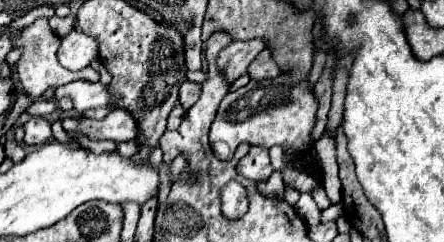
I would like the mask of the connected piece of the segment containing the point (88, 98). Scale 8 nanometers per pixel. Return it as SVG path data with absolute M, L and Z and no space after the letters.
M71 81L59 89L55 89L55 97L69 97L77 109L77 113L85 113L87 109L107 107L109 101L109 87L103 83L91 81Z

